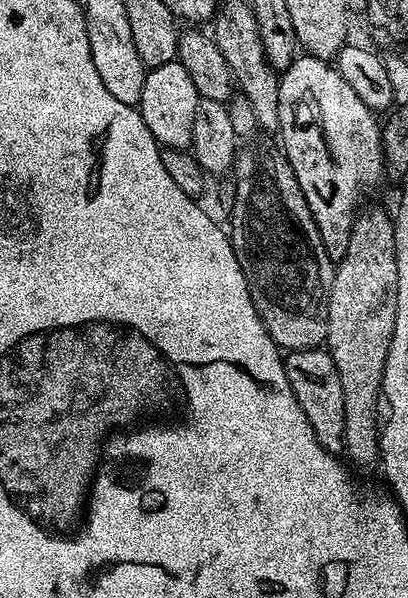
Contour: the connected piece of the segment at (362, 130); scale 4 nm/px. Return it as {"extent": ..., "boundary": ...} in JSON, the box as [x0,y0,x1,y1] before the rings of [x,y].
{"extent":[279,53,386,261],"boundary":[[[308,53],[294,58],[291,66],[284,68],[279,85],[279,132],[280,146],[289,158],[291,169],[299,181],[299,189],[303,189],[303,197],[311,209],[311,217],[315,217],[315,225],[319,229],[319,237],[323,237],[323,249],[327,249],[327,257],[334,261],[347,253],[347,241],[351,237],[353,223],[357,220],[359,206],[357,198],[368,187],[373,187],[386,174],[385,154],[381,144],[381,123],[375,112],[343,81],[332,62],[317,59]]]}

